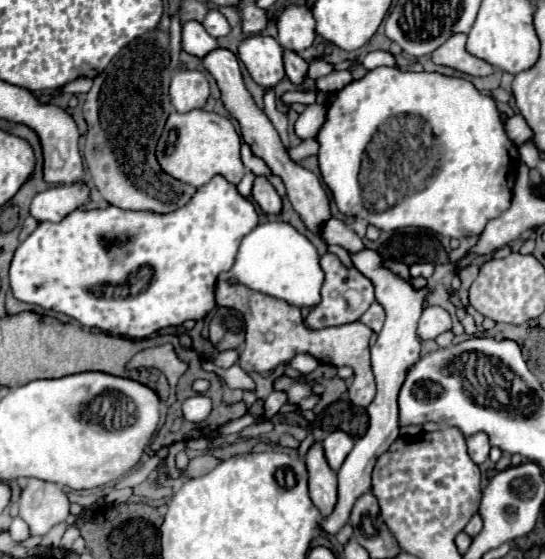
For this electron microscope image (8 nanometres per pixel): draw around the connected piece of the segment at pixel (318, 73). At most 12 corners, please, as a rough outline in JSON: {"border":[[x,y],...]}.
{"border":[[311,61],[309,77],[319,79],[335,71],[333,63]]}

